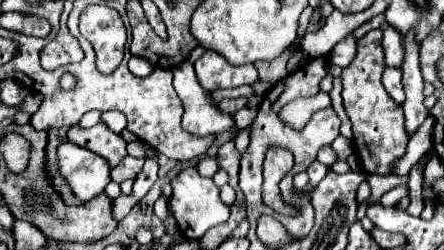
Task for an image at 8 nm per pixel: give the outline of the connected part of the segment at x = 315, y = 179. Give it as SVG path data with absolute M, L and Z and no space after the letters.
M314 160L314 162L308 166L308 176L310 176L312 188L316 188L316 184L328 174L328 170L330 170L330 166L326 166L326 164L318 162L318 160Z

